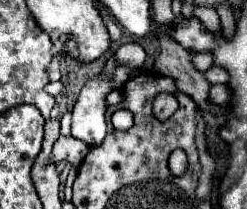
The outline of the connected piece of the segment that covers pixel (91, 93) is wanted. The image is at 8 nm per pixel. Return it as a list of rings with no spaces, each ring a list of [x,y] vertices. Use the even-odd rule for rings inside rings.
[[[118,66],[114,74],[104,78],[98,74],[92,78],[86,88],[82,88],[78,102],[72,110],[72,136],[86,142],[90,148],[98,146],[106,136],[106,94],[114,88],[124,86],[124,82],[132,76],[132,70],[126,66]]]

